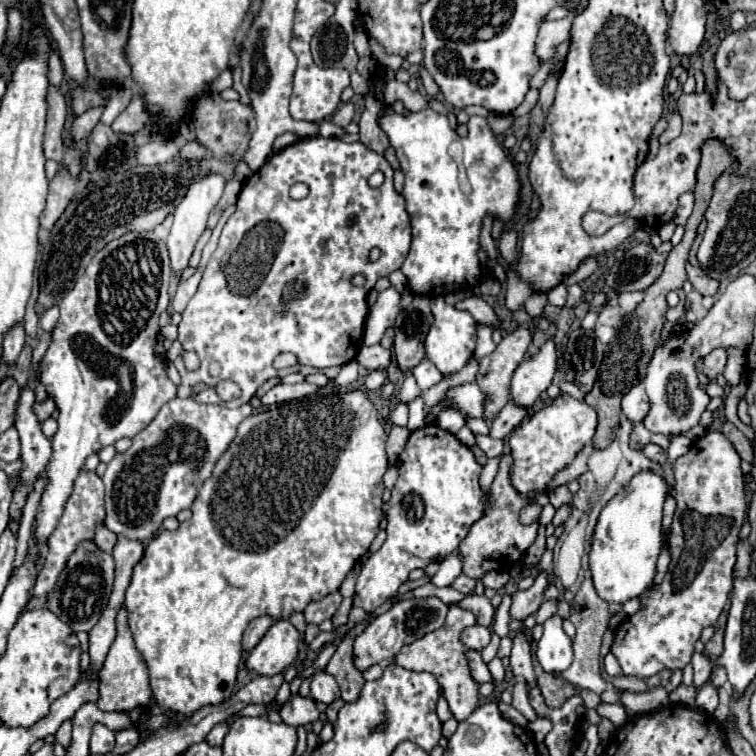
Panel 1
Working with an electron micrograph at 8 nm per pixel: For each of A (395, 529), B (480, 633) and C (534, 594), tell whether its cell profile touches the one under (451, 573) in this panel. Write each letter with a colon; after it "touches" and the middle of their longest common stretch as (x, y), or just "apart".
A: touches (448, 554)
B: apart
C: apart

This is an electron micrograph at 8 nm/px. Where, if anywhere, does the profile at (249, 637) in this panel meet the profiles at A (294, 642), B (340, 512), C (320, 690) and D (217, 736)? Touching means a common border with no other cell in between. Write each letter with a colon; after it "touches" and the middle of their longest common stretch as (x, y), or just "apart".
A: touches (260, 638)
B: touches (248, 624)
C: apart
D: apart

